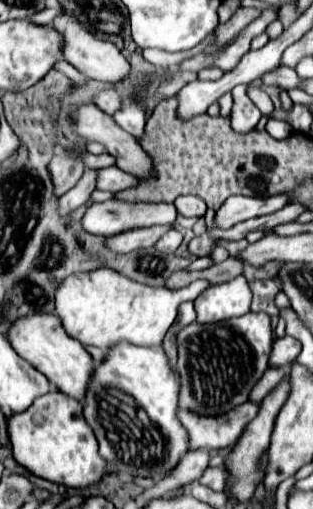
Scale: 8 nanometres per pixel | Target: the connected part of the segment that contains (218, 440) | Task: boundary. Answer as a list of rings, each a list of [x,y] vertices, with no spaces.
[[[244,403],[234,407],[232,411],[216,417],[206,417],[192,413],[188,409],[178,409],[178,419],[188,431],[188,447],[190,449],[224,449],[232,447],[240,433],[244,431],[246,423],[256,417],[258,405]]]

